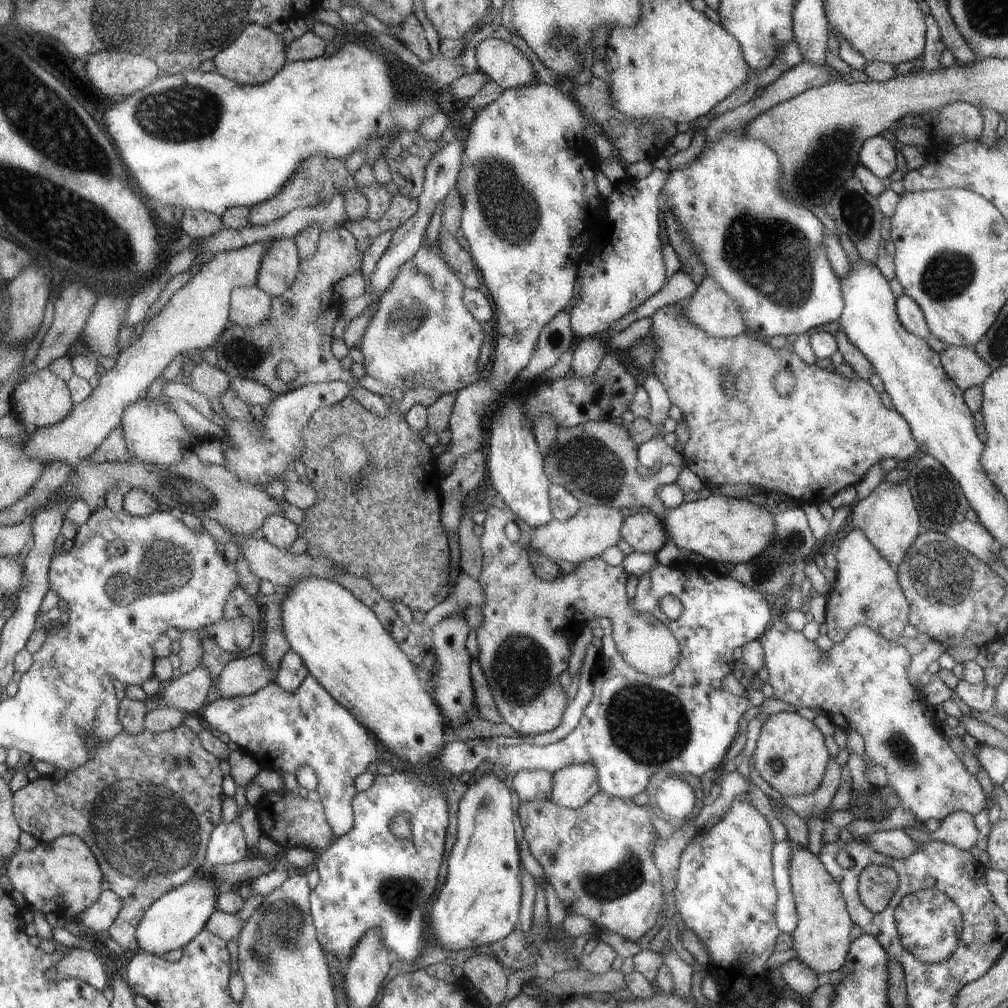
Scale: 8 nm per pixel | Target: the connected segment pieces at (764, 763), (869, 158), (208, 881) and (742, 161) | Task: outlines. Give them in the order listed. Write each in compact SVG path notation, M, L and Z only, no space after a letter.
M780 712L769 716L762 724L756 748L751 758L763 780L784 796L812 794L821 786L829 766L830 752L826 738L816 724L797 712Z
M882 135L867 139L861 147L860 166L881 180L896 170L896 152Z
M205 864L202 872L198 872L198 876L193 877L194 880L188 880L181 887L162 896L145 913L136 928L137 943L145 953L162 956L172 950L182 949L205 929L210 916L218 910L217 901L221 892L214 870L214 866Z
M721 131L717 137L693 160L685 166L678 166L670 170L667 174L664 187L661 189L660 199L664 204L664 210L669 211L674 219L685 229L693 248L697 251L698 257L709 271L713 280L729 293L730 297L736 298L744 313L746 324L745 331L762 340L772 339L776 336L800 335L810 329L814 330L818 326L823 326L833 321L838 321L845 309L844 294L841 289L840 278L837 277L836 270L833 269L832 262L829 261L827 246L824 244L826 236L825 226L822 222L805 207L794 206L782 196L780 182L782 179L781 160L777 156L776 150L765 144L761 139L754 139L747 134L739 135L732 131Z

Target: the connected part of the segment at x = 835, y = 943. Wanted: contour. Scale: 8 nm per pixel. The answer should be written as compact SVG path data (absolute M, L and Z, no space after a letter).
M792 843L790 860L790 886L795 898L798 915L796 930L791 932L794 938L796 957L816 972L822 980L828 973L840 970L849 956L850 930L854 921L850 916L841 885L822 864L821 857L814 855L808 848Z

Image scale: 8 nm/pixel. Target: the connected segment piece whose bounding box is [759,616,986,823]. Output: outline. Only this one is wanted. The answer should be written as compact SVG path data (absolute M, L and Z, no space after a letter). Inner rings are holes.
M783 616L780 617L780 620L771 625L770 628L762 633L762 636L759 636L759 640L765 649L765 666L768 668L768 682L770 683L770 686L774 688L773 698L778 698L778 700L782 700L782 702L786 702L786 704L792 704L792 706L797 709L814 708L814 698L816 698L816 708L822 709L822 696L824 696L824 704L826 704L826 698L828 698L828 706L830 706L830 704L832 704L832 706L830 706L830 708L824 706L824 713L827 715L831 715L833 712L842 713L849 724L848 729L856 730L858 734L863 736L865 742L865 754L868 761L871 761L872 764L880 764L880 766L883 766L886 769L889 782L888 785L896 792L896 796L898 796L898 800L900 800L899 806L904 808L904 810L910 810L910 812L916 816L918 822L924 823L927 820L942 820L949 814L952 814L952 812L956 811L966 811L972 815L976 815L980 810L984 810L984 806L986 806L986 796L984 796L984 790L980 788L980 782L976 780L976 776L968 772L968 769L966 769L962 760L956 756L956 752L948 746L948 740L944 740L944 734L942 734L940 726L934 724L934 722L936 722L936 711L933 706L928 703L928 695L925 695L923 691L910 684L910 678L908 678L908 672L906 672L906 670L908 670L908 666L910 666L912 656L908 654L906 647L897 642L886 640L886 637L883 637L874 629L856 624L856 626L849 629L849 634L845 636L844 640L834 643L834 646L832 646L830 650L824 651L818 648L815 641L808 640L802 631L794 632L794 630L786 624L786 618ZM824 656L828 656L826 662L822 660Z

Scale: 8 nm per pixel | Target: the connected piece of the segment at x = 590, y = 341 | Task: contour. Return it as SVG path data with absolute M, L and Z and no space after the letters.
M581 338L580 342L576 344L571 374L582 379L594 375L608 350L609 348L602 346L600 340L596 338Z

